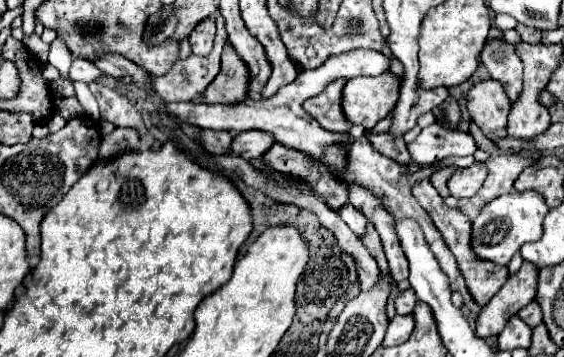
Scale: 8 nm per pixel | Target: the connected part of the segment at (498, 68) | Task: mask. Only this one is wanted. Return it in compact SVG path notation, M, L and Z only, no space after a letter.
M497 39L485 45L481 63L489 69L491 77L505 87L511 103L517 101L523 87L523 63L515 53L515 47Z

